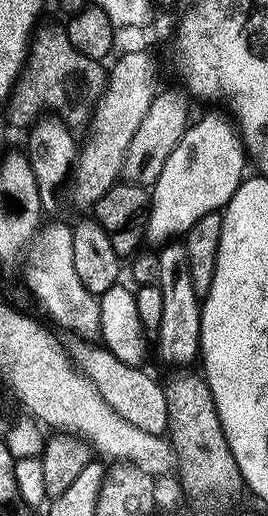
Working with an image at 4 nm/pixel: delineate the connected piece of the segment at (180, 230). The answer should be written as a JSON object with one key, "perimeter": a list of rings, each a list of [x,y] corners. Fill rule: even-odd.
{"perimeter":[[[207,112],[200,120],[198,117],[188,124],[181,142],[173,146],[173,154],[169,154],[165,161],[161,178],[157,178],[150,189],[151,206],[147,213],[145,237],[148,245],[162,246],[182,237],[197,218],[205,218],[205,214],[226,208],[243,183],[243,167],[248,167],[249,157],[234,119],[223,112]]]}

